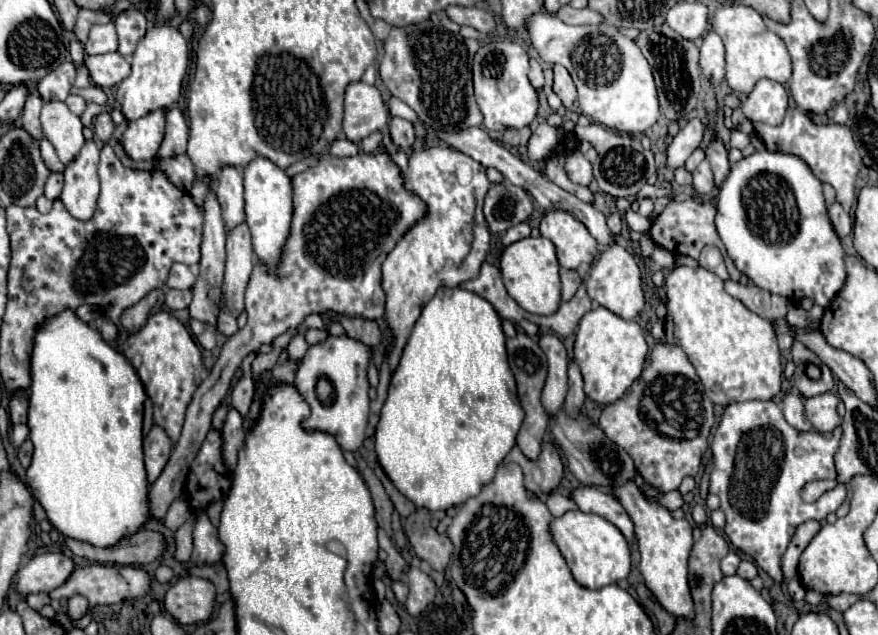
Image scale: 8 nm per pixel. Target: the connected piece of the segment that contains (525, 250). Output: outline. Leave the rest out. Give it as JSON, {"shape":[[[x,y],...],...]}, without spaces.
{"shape":[[[523,238],[507,246],[501,254],[501,274],[507,292],[511,298],[531,314],[553,314],[561,302],[561,284],[559,284],[559,264],[555,258],[555,246],[551,240]]]}

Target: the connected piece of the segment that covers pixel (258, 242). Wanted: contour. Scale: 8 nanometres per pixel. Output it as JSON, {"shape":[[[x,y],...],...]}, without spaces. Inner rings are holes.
{"shape":[[[255,158],[243,170],[245,180],[245,214],[247,226],[251,228],[253,250],[263,266],[275,270],[283,258],[283,246],[291,234],[291,214],[293,214],[293,194],[291,178],[267,158]]]}

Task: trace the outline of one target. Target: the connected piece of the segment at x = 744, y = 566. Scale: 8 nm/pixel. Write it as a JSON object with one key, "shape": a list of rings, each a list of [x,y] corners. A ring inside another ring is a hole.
{"shape":[[[743,560],[739,564],[739,568],[737,568],[737,576],[745,578],[745,580],[753,580],[757,576],[757,566],[753,562],[749,562],[749,560]]]}

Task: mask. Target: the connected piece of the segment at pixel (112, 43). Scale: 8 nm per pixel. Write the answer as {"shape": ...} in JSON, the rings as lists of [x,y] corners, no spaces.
{"shape":[[[113,22],[97,24],[89,32],[89,40],[85,42],[87,54],[107,54],[117,50],[117,32]]]}

